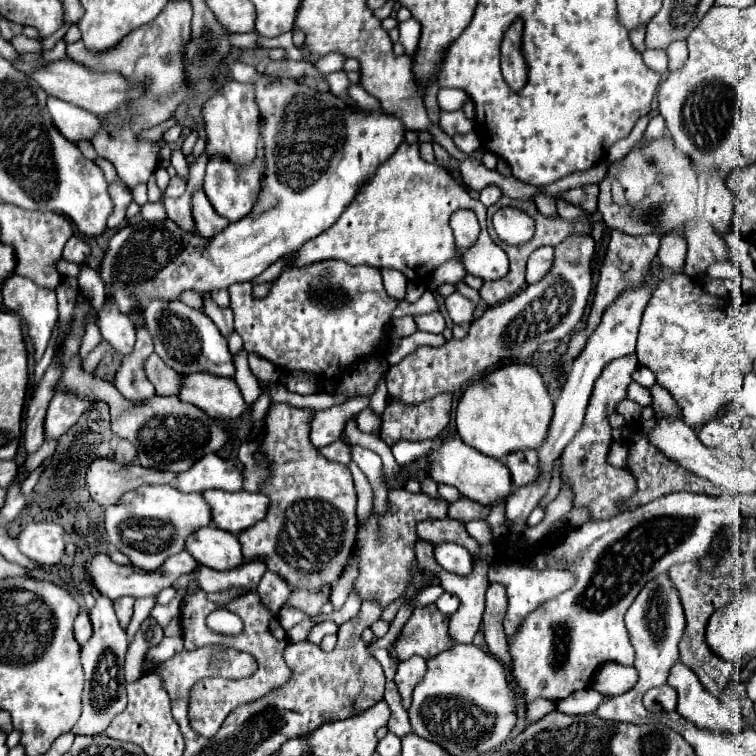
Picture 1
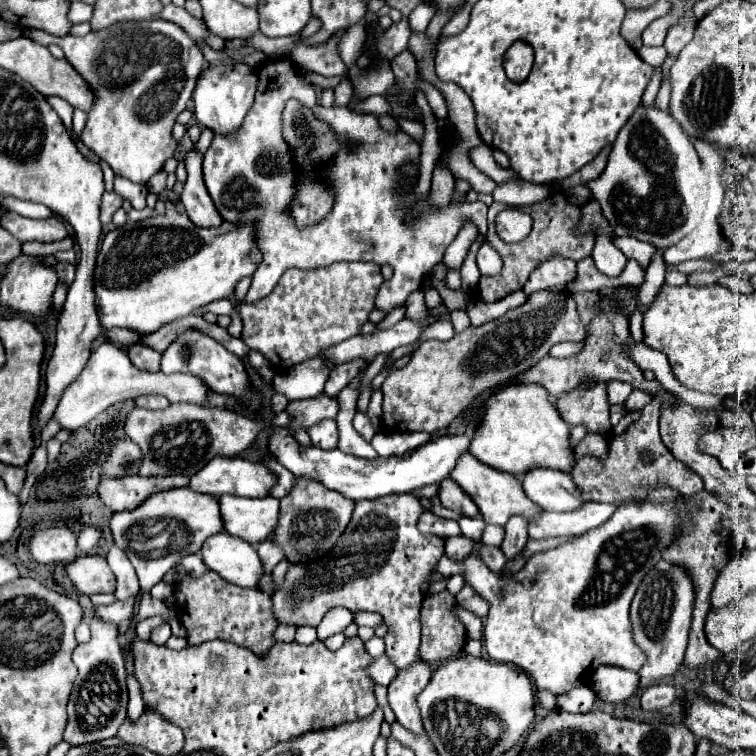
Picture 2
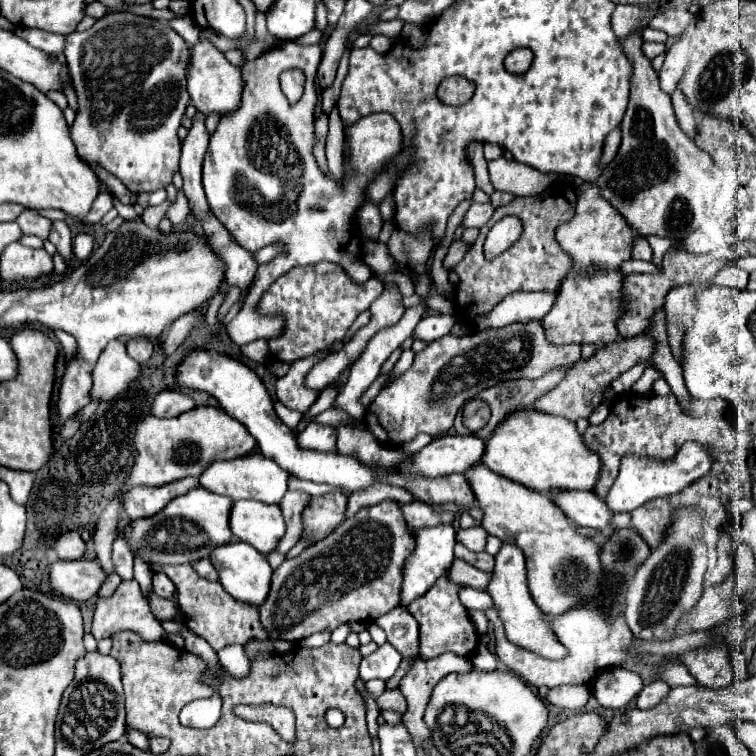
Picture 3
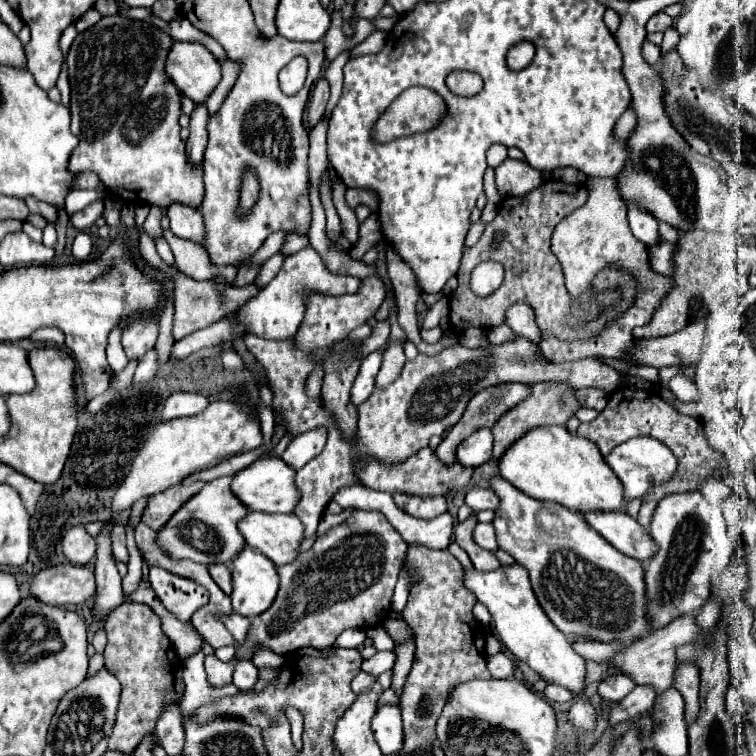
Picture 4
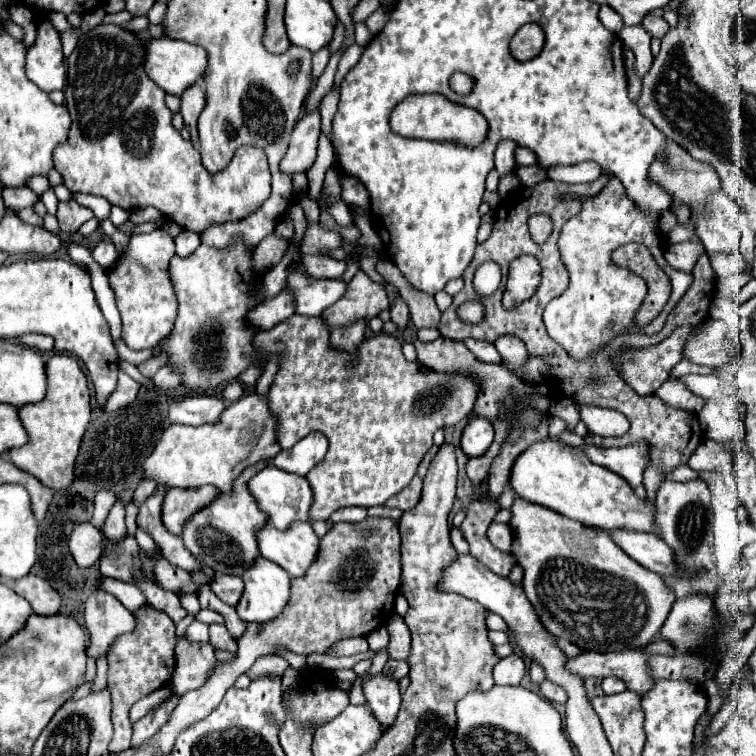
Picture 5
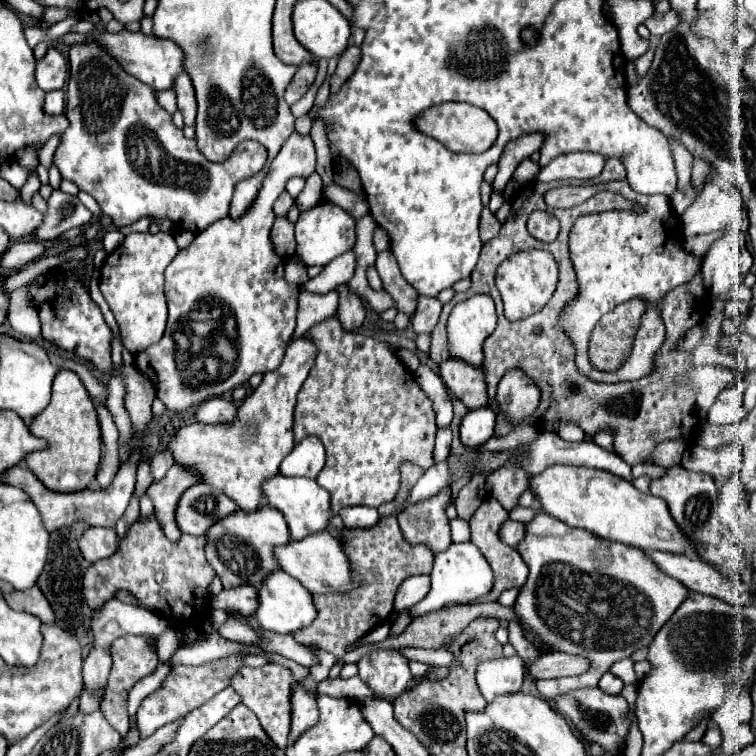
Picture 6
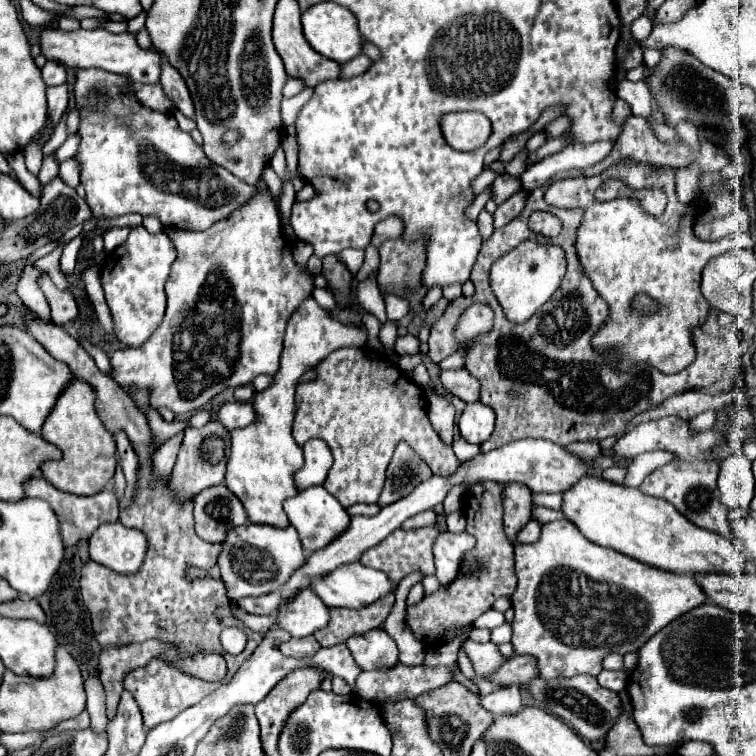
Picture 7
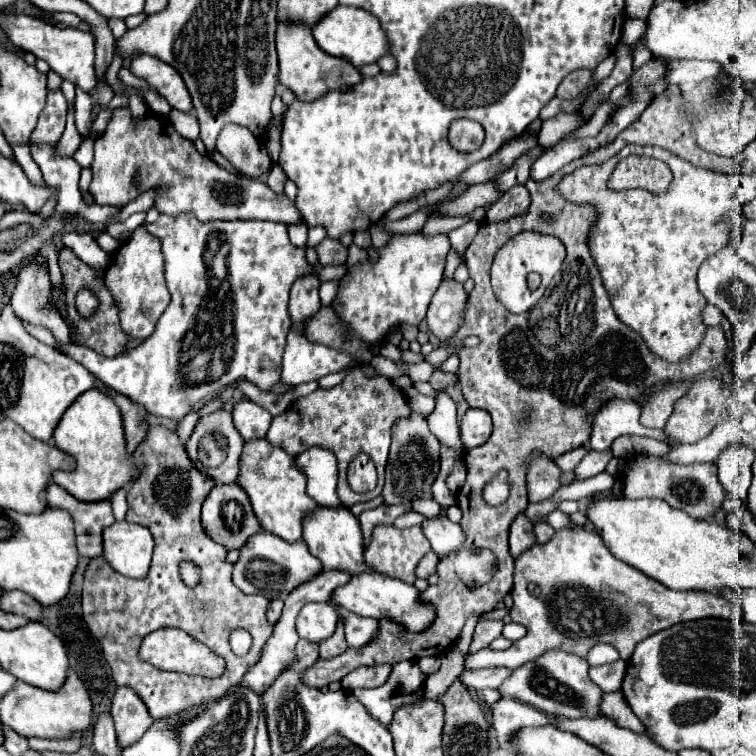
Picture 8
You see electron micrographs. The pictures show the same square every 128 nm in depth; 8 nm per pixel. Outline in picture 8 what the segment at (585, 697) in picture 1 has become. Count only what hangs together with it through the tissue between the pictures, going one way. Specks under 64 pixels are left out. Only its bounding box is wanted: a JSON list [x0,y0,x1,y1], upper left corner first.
[340,528,744,690]

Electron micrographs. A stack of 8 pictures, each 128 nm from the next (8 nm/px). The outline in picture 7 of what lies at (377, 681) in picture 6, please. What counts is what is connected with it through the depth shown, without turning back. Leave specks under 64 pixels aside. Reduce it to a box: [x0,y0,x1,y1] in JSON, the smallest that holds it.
[346,628,398,670]

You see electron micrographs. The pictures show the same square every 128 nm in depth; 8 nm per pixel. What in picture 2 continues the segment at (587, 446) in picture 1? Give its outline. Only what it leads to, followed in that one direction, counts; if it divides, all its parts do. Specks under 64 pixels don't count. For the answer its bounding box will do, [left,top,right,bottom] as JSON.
[608,382,632,404]

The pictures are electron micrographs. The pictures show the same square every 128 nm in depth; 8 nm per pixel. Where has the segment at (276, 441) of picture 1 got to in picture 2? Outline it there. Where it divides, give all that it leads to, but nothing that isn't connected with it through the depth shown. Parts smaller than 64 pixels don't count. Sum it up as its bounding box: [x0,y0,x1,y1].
[274,394,354,564]

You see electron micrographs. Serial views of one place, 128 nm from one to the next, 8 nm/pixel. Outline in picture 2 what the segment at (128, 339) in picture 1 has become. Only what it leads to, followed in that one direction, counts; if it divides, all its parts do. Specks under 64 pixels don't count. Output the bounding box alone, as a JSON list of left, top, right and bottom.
[128,344,160,372]

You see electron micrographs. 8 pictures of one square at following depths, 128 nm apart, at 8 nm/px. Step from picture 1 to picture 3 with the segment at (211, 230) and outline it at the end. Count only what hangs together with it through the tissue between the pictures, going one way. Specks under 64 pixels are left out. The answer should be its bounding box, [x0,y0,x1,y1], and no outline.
[180,116,210,218]

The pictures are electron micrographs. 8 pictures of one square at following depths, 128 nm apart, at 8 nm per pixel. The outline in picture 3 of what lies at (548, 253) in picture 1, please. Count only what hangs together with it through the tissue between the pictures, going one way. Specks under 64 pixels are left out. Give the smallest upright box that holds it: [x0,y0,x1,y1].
[624,260,656,274]

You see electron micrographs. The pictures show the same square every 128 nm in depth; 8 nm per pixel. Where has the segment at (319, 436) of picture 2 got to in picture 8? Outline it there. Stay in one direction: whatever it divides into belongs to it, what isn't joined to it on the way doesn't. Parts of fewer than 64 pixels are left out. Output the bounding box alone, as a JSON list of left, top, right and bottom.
[294,448,342,506]

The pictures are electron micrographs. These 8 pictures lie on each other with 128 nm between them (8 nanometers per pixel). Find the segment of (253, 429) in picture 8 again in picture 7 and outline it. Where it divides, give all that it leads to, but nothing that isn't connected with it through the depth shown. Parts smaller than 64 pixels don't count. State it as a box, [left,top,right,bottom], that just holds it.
[218,402,256,430]

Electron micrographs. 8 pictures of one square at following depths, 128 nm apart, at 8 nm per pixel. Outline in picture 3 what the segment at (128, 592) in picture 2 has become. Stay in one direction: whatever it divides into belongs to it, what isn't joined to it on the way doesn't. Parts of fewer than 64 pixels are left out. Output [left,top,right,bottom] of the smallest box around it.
[112,538,134,580]

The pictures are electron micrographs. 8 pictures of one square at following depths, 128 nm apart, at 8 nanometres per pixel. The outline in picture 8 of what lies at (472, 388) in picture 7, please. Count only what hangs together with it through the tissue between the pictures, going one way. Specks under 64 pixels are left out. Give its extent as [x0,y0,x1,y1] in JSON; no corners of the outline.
[430,370,456,390]

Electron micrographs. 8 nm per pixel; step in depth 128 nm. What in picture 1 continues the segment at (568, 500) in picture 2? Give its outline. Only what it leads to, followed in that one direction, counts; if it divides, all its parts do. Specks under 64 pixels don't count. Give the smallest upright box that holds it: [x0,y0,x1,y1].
[506,452,540,488]

